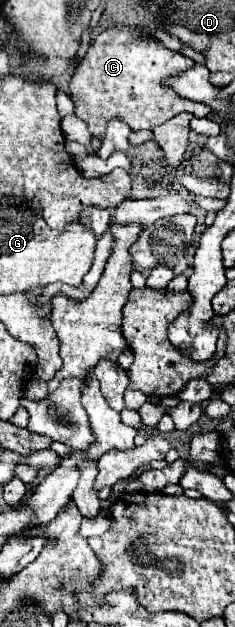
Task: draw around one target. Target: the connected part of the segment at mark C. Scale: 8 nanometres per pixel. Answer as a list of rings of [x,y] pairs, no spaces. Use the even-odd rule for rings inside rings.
[[[104,30],[96,36],[88,56],[74,70],[68,94],[76,106],[76,116],[84,120],[96,138],[104,138],[110,120],[124,120],[134,132],[156,128],[178,112],[190,112],[196,118],[206,118],[210,108],[178,96],[164,86],[170,74],[182,74],[196,62],[180,52],[168,50],[162,42],[146,40],[138,30]]]

